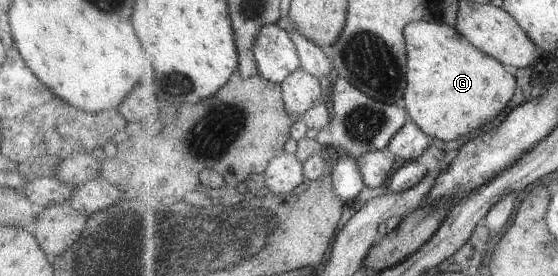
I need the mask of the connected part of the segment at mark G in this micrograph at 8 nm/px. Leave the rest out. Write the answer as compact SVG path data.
M442 20L413 21L404 28L404 35L408 44L408 87L403 98L403 108L425 134L445 142L467 136L479 128L485 128L512 102L517 90L516 75L507 72L496 57L471 44L455 26L452 28Z

